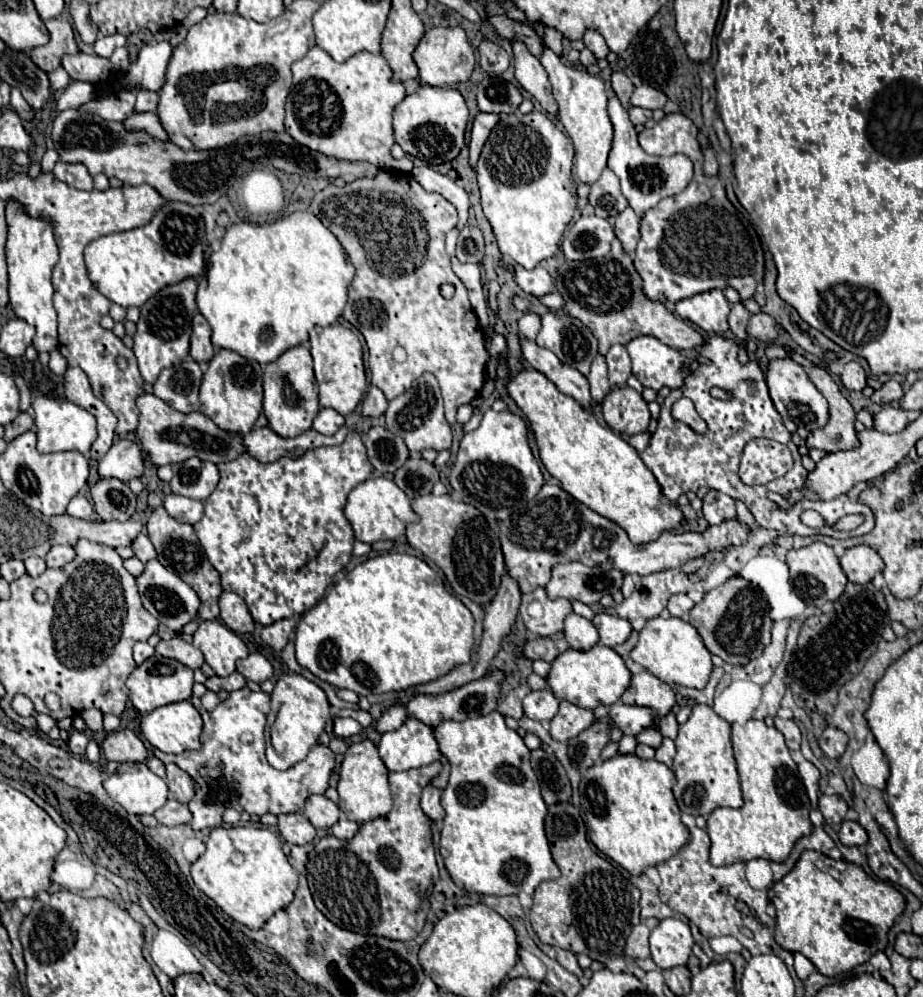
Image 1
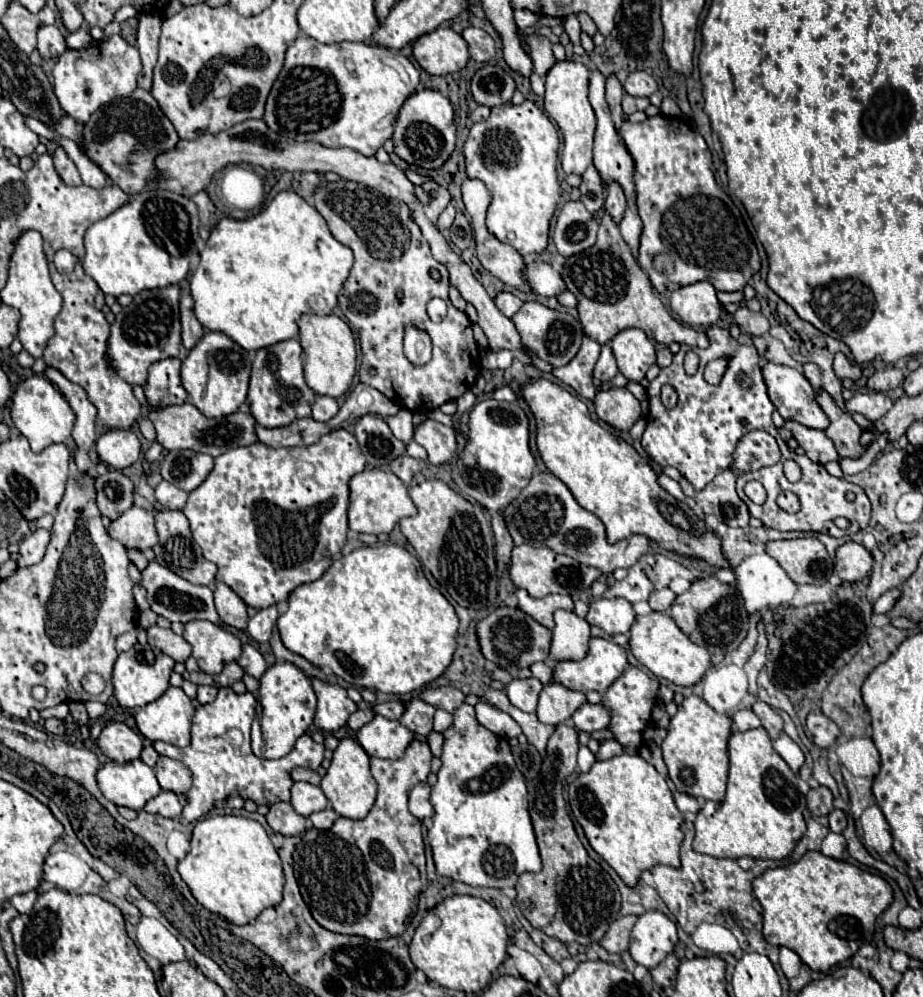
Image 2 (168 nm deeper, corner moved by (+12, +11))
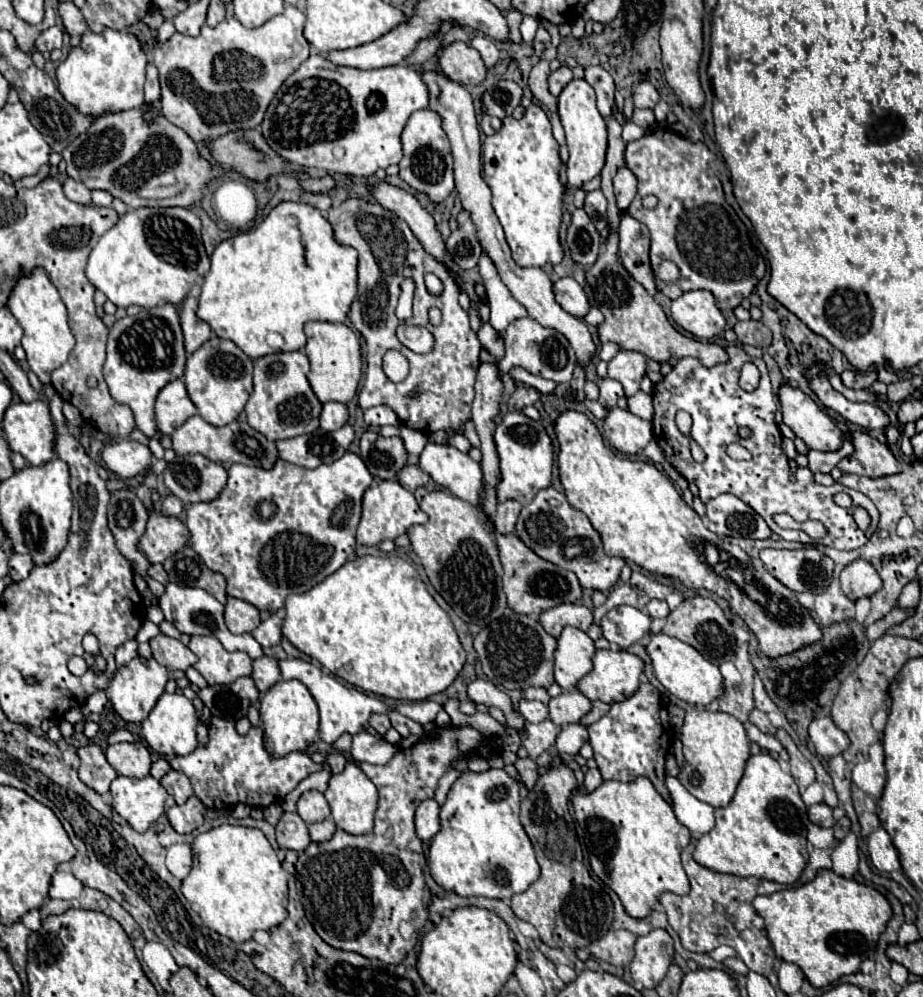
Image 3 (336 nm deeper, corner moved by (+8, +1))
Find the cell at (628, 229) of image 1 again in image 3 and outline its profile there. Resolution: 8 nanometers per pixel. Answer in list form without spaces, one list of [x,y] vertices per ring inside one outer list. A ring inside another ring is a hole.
[[[623,164],[615,178],[613,178],[613,186],[615,186],[615,198],[617,198],[617,208],[623,212],[627,210],[627,206],[631,204],[631,200],[637,194],[637,176],[627,168],[627,164]]]

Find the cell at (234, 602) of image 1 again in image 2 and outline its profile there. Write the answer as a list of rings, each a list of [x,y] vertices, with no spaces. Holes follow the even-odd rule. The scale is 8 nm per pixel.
[[[217,582],[215,606],[217,606],[219,618],[227,626],[239,628],[239,630],[243,630],[247,626],[247,606],[245,606],[245,602],[223,582]]]

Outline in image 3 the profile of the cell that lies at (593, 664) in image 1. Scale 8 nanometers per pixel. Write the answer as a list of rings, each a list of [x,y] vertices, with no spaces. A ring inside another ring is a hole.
[[[597,650],[593,670],[579,680],[577,688],[593,702],[623,702],[639,690],[643,668],[645,662],[627,650]]]

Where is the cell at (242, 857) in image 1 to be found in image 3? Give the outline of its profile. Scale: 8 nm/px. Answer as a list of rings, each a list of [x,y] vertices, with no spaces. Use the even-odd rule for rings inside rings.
[[[217,826],[193,840],[193,856],[195,864],[181,892],[205,926],[217,934],[245,942],[255,930],[269,930],[287,918],[287,872],[261,830]]]

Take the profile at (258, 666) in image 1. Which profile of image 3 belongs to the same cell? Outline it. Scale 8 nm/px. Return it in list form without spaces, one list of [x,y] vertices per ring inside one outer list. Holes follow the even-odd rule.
[[[263,656],[253,660],[253,676],[251,676],[261,692],[267,692],[273,684],[281,680],[281,672],[277,666],[277,660],[271,656]]]

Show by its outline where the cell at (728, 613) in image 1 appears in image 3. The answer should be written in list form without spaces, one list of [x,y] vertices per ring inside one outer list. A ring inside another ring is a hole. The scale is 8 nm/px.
[[[701,596],[685,598],[675,610],[669,612],[661,632],[667,634],[667,636],[673,636],[673,638],[679,638],[681,642],[687,642],[687,644],[695,646],[695,650],[705,660],[709,660],[717,666],[733,658],[733,650],[735,650],[733,628],[729,624],[729,620],[725,618],[725,614],[721,612],[721,608],[711,598],[701,598]]]

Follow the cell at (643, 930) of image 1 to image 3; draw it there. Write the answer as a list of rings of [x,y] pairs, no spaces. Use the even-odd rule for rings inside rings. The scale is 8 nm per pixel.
[[[609,930],[603,938],[589,946],[597,960],[605,960],[613,966],[627,966],[633,960],[635,936],[627,930]]]

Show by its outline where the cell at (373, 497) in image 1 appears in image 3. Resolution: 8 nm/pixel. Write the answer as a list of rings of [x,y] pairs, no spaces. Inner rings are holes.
[[[379,480],[363,496],[363,516],[357,528],[357,542],[365,546],[377,546],[383,540],[395,540],[405,534],[409,526],[425,524],[429,518],[419,508],[415,496],[405,490],[397,480]]]

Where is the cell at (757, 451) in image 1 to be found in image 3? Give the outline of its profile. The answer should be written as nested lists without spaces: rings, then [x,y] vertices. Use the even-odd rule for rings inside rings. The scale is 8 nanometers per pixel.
[[[721,494],[707,502],[707,528],[717,536],[757,538],[765,540],[771,536],[767,522],[735,496]]]

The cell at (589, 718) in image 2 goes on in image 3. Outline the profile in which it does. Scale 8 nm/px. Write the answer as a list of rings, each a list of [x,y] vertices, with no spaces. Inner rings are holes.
[[[567,724],[555,740],[555,750],[559,754],[579,754],[579,748],[587,742],[587,728],[581,724]]]

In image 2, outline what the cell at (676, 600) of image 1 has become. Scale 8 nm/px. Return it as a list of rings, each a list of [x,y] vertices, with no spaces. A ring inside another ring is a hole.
[[[661,588],[661,590],[655,590],[655,592],[651,594],[649,604],[651,604],[653,610],[657,610],[657,612],[665,612],[665,610],[671,608],[675,596],[677,596],[677,594],[675,594],[671,588]]]

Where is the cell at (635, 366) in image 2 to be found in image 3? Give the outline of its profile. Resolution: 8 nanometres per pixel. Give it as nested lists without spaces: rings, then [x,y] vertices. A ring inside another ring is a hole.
[[[619,350],[617,356],[609,362],[607,376],[621,382],[625,396],[633,396],[639,390],[639,382],[645,372],[647,372],[647,364],[643,354]]]

